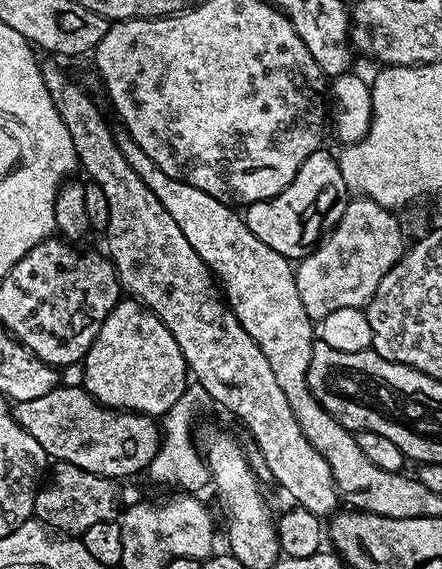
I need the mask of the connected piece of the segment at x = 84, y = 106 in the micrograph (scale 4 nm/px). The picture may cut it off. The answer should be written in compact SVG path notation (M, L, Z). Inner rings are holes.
M43 62L41 64L42 76L44 77L44 85L48 87L48 97L52 97L52 105L56 105L56 113L60 113L60 121L64 121L64 125L68 128L68 134L72 137L72 149L76 149L76 157L78 158L78 166L84 172L85 178L91 183L100 185L101 191L104 193L104 198L108 201L108 225L104 232L106 238L106 247L104 246L105 254L108 256L110 263L114 267L114 271L118 274L118 286L129 298L139 302L143 307L148 308L156 318L164 321L164 325L168 329L168 333L172 333L172 337L176 337L176 345L180 345L180 353L184 353L184 361L188 368L189 374L192 376L193 382L199 383L207 390L207 397L211 404L219 403L226 411L231 411L240 422L243 423L245 434L250 435L256 441L256 445L260 449L260 453L264 453L264 461L269 478L274 478L288 494L291 495L293 502L297 506L304 508L314 515L319 517L330 517L335 514L336 508L340 503L340 492L334 483L332 477L332 469L328 465L328 461L324 461L324 457L319 453L312 441L308 441L308 437L304 437L304 429L300 429L300 421L296 421L296 415L292 413L292 405L288 405L288 397L284 397L284 389L280 389L280 384L276 382L276 373L272 373L272 365L268 365L268 357L266 356L263 344L252 341L252 337L244 329L244 325L240 325L240 321L234 316L233 311L226 305L226 300L219 288L216 286L215 276L212 274L209 267L201 257L196 253L196 249L192 249L192 245L188 245L188 241L184 238L184 233L180 233L180 225L176 225L176 221L168 213L168 209L164 209L164 205L160 205L160 197L156 197L156 193L152 193L152 189L148 189L148 185L144 185L144 181L140 181L140 177L136 177L136 173L128 165L128 161L124 161L124 153L120 153L120 149L114 140L114 131L112 127L106 124L106 119L102 116L102 111L96 104L90 100L90 95L77 83L74 79L69 79L60 68L54 63Z

